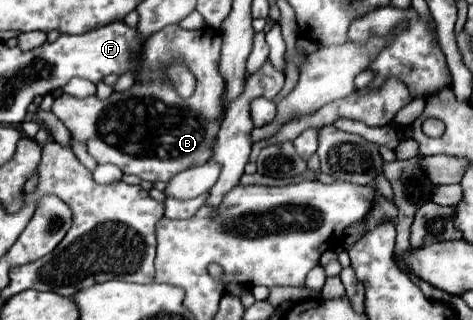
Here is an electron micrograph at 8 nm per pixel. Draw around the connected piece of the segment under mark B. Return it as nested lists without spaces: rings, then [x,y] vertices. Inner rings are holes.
[[[177,24],[167,26],[165,30],[159,30],[157,34],[151,34],[145,40],[145,64],[139,72],[139,82],[135,82],[125,92],[113,92],[107,100],[99,100],[97,96],[89,96],[85,100],[75,98],[71,94],[63,94],[55,98],[51,112],[69,128],[75,140],[87,144],[89,154],[99,162],[111,162],[117,164],[123,172],[135,174],[141,180],[149,182],[169,182],[175,174],[191,168],[201,166],[209,160],[209,150],[213,148],[213,138],[217,136],[217,126],[221,124],[221,90],[225,90],[225,80],[221,78],[217,70],[221,54],[221,36],[213,28],[203,30],[185,30]],[[171,60],[185,62],[189,70],[193,70],[197,78],[197,88],[191,98],[179,98],[175,90],[165,82],[165,66]]]

